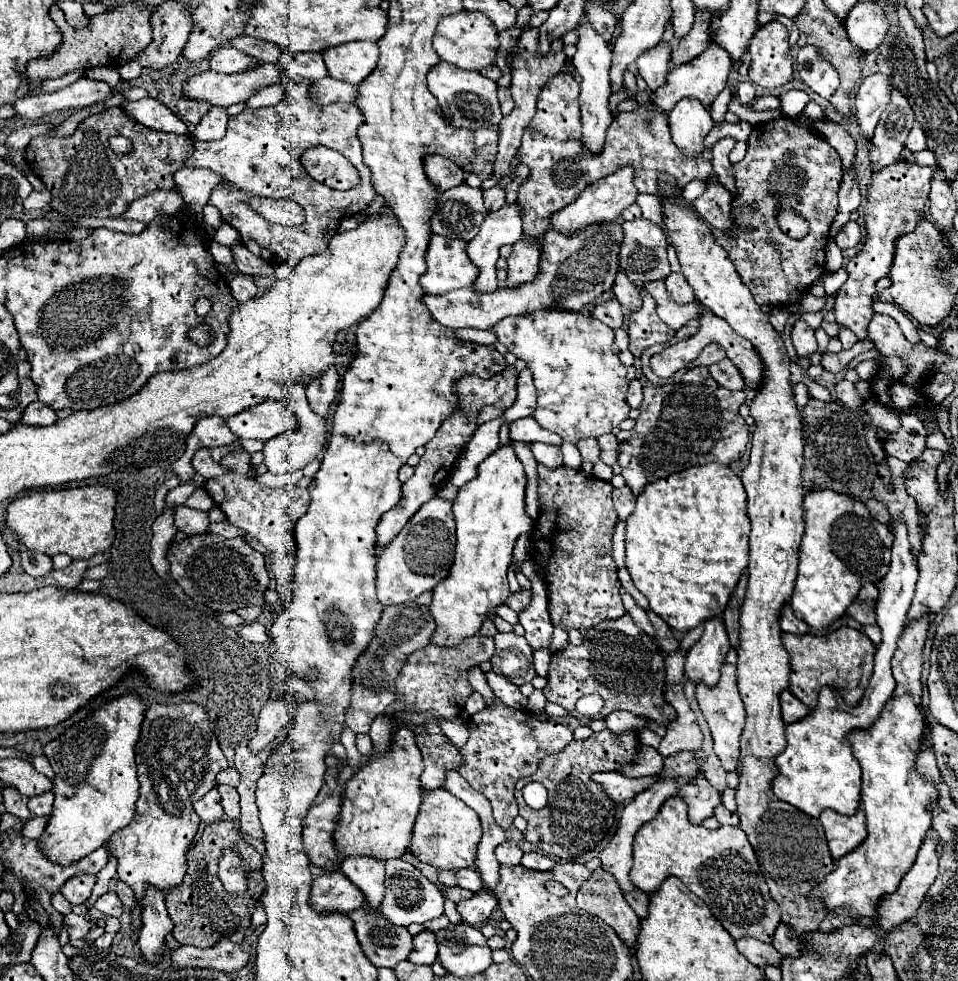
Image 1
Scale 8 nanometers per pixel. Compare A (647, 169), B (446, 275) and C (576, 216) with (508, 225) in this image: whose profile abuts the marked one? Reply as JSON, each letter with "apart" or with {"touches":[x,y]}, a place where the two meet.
{"A":{"touches":[521,217]},"B":{"touches":[473,264]},"C":"apart"}

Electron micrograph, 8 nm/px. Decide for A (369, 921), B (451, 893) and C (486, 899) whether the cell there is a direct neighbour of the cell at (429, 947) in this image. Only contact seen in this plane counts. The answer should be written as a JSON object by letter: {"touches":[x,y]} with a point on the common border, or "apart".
{"A":{"touches":[411,948]},"B":"apart","C":"apart"}

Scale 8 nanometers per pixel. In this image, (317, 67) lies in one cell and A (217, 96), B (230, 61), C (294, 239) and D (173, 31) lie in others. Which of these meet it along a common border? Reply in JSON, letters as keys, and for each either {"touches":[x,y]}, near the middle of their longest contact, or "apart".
{"A":{"touches":[278,65]},"B":"apart","C":{"touches":[296,74]},"D":"apart"}

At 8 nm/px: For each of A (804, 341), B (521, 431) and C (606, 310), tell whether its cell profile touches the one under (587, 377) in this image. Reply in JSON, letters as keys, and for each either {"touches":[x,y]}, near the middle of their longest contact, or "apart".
{"A":"apart","B":{"touches":[546,429]},"C":{"touches":[603,322]}}

